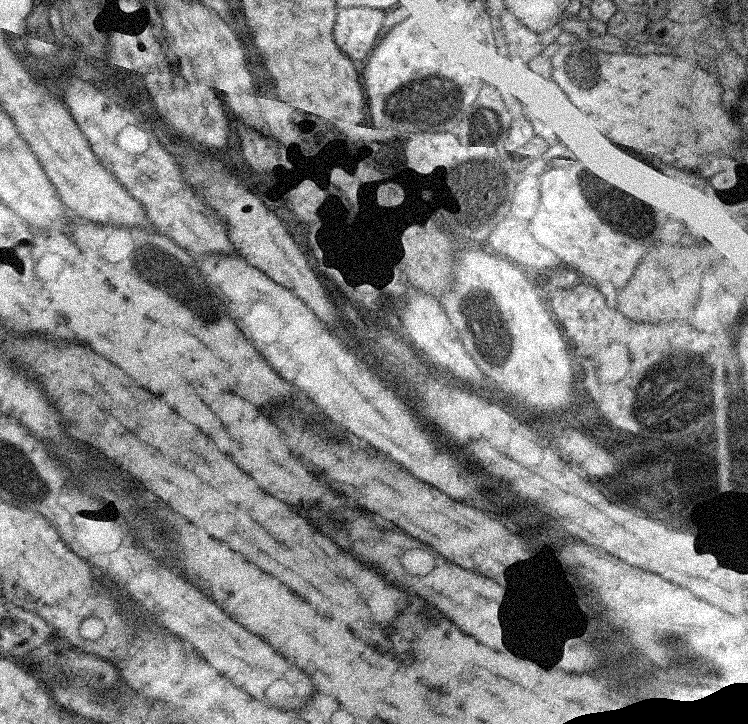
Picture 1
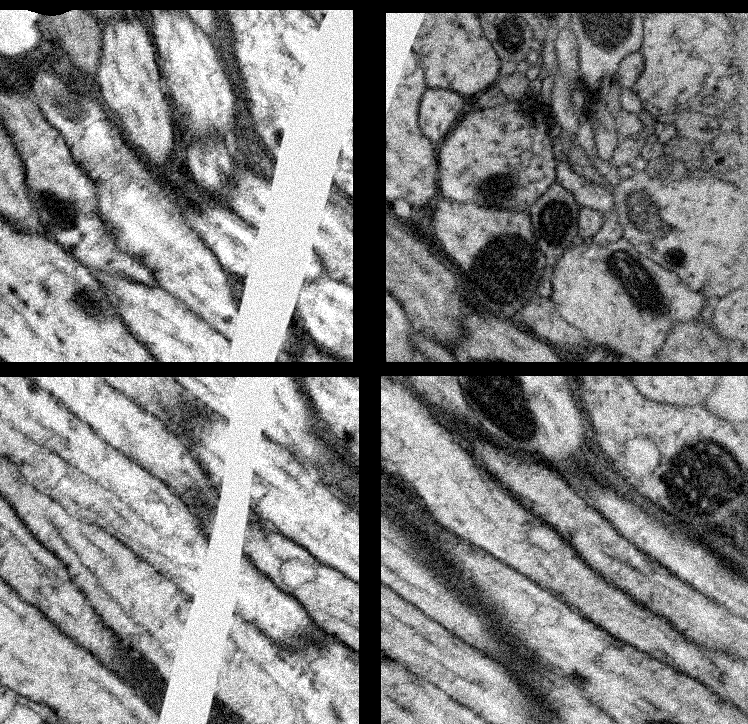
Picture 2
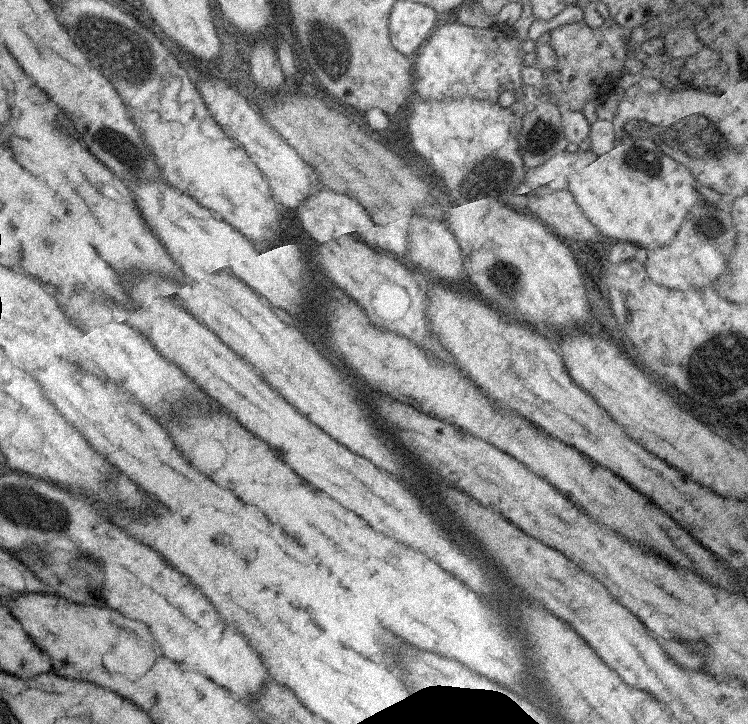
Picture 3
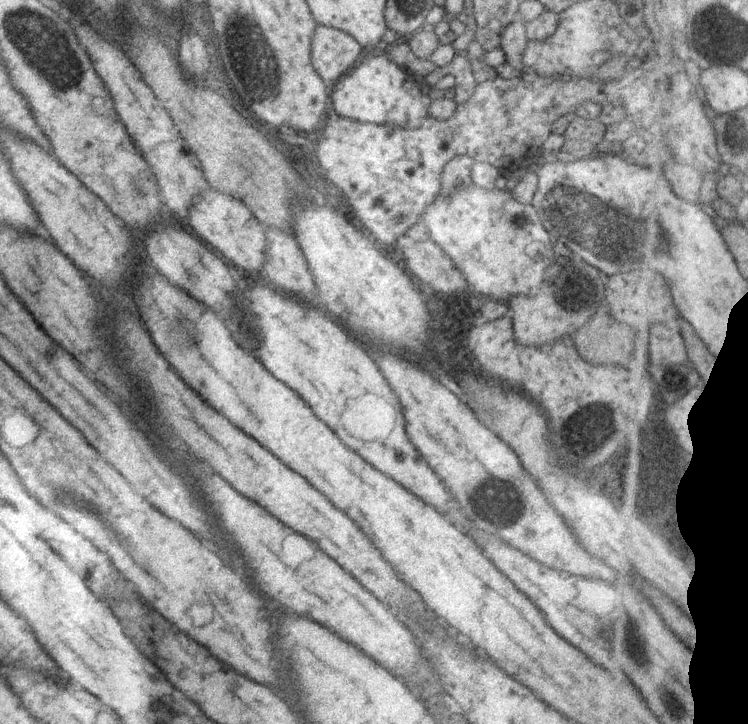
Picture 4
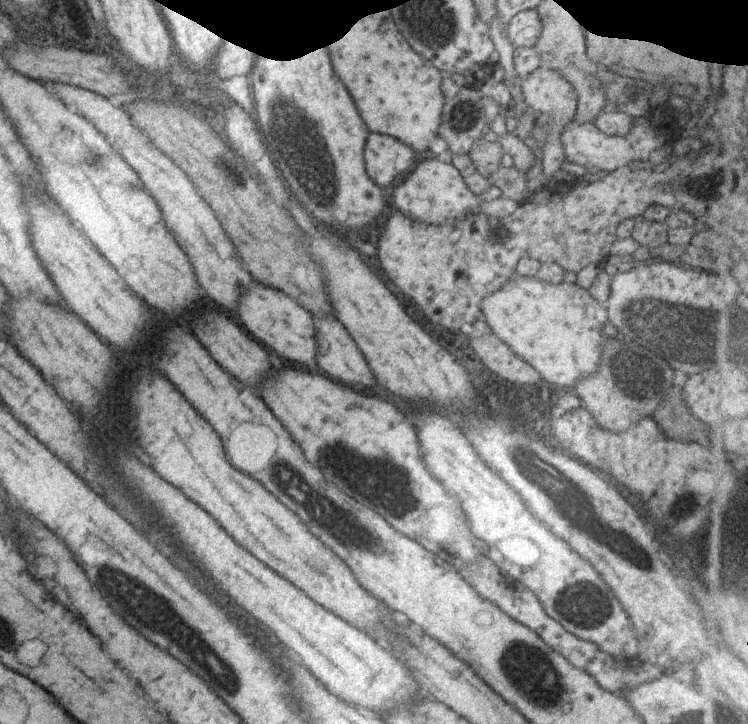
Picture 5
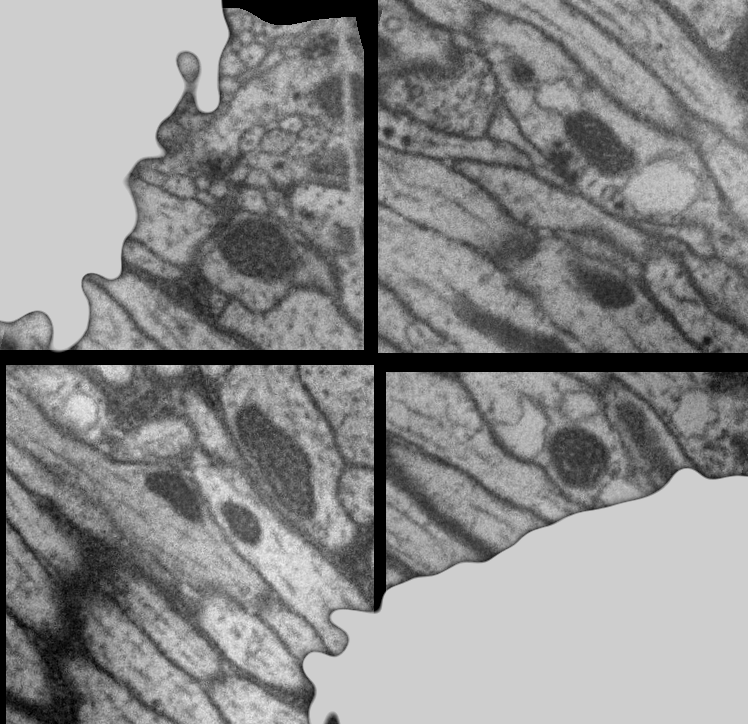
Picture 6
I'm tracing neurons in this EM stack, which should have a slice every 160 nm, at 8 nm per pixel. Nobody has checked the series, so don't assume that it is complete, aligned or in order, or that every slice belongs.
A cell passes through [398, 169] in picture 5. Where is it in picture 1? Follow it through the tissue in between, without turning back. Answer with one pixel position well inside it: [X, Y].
[357, 31]

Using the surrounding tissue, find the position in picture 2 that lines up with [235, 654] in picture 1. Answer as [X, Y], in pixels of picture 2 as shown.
[221, 720]

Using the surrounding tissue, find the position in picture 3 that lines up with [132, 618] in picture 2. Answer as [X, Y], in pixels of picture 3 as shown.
[234, 543]

